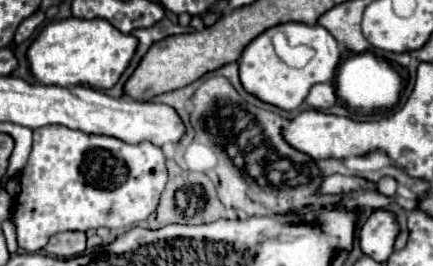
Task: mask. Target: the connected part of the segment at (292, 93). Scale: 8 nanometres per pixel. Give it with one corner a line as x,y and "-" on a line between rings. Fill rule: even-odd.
282,23
276,25
268,31
264,31
262,35
258,35
242,53
240,57
240,81
244,85
244,89
252,95
256,95
258,99
272,103
280,109
296,109
298,105
302,105
302,101
306,99
308,91
318,85
318,83
328,83
334,79
336,67
340,63
340,47
336,43
336,39
322,27
322,25
306,25
306,23
-
274,31
282,31
288,35
290,45
308,45
316,51
316,55
312,57
312,61
302,67
302,69
292,69
288,67
282,59
278,59
278,55
274,53
274,45
272,45
272,37

